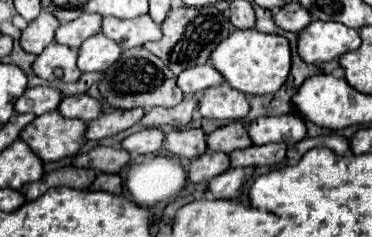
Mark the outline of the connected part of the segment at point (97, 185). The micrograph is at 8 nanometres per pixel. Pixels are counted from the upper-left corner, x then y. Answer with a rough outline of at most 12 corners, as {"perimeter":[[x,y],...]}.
{"perimeter":[[98,173],[92,191],[122,195],[122,179],[116,173]]}

